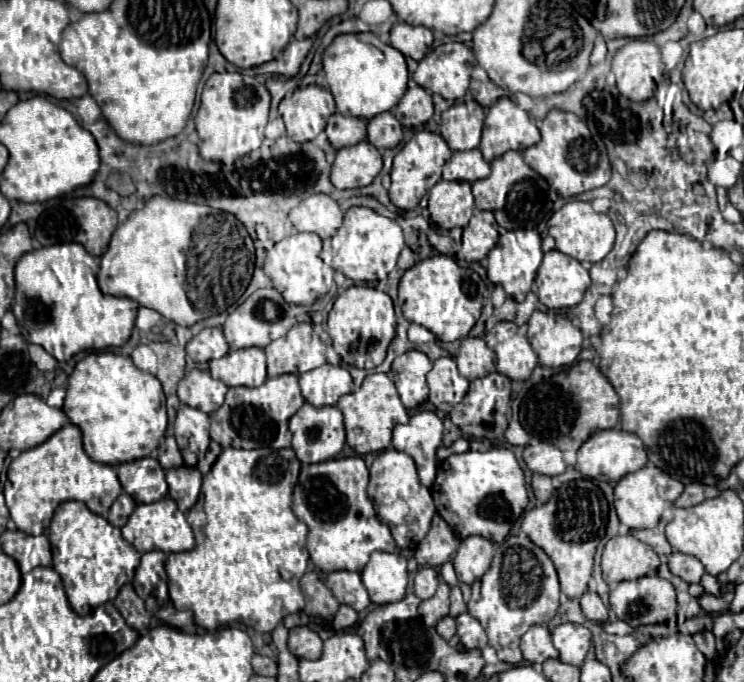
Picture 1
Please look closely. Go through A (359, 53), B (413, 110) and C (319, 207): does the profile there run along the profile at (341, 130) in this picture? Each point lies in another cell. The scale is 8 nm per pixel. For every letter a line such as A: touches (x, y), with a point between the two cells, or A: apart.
A: touches (352, 115)
B: apart
C: apart

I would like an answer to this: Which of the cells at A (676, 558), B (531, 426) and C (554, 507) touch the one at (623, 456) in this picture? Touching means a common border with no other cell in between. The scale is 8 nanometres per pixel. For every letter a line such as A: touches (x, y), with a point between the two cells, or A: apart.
A: apart
B: touches (596, 431)
C: touches (590, 478)

